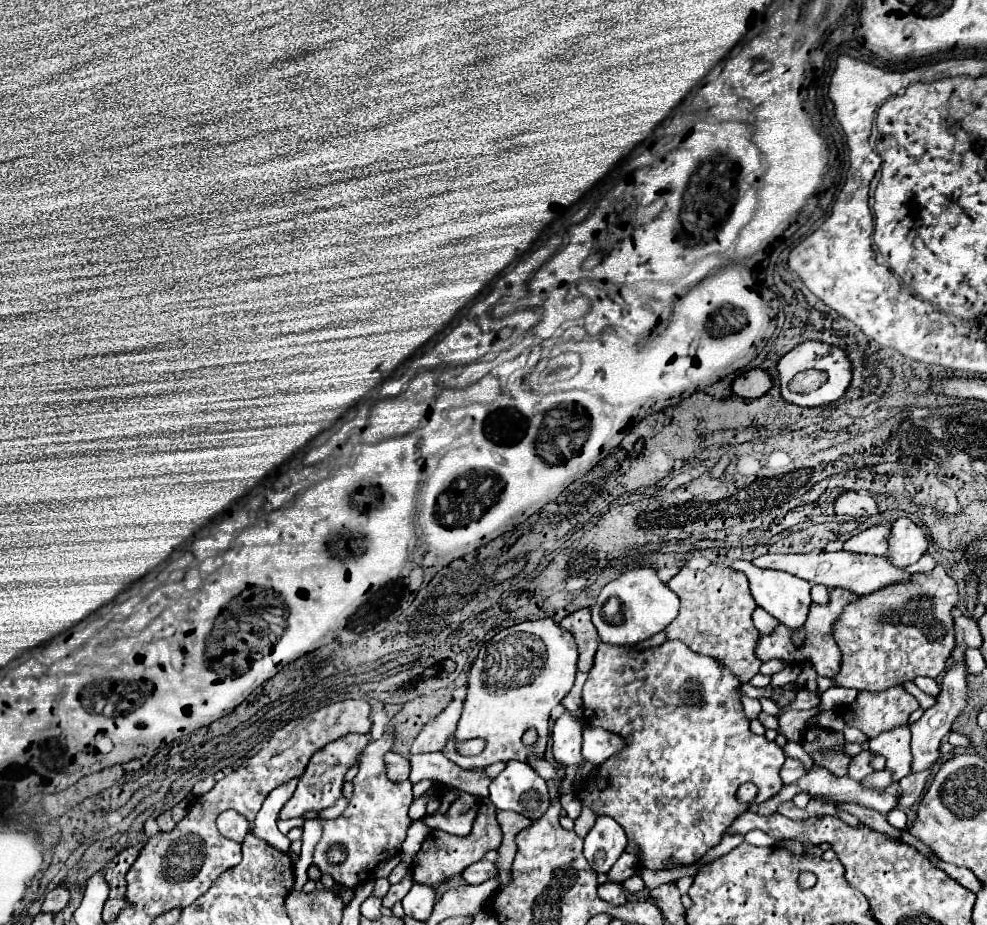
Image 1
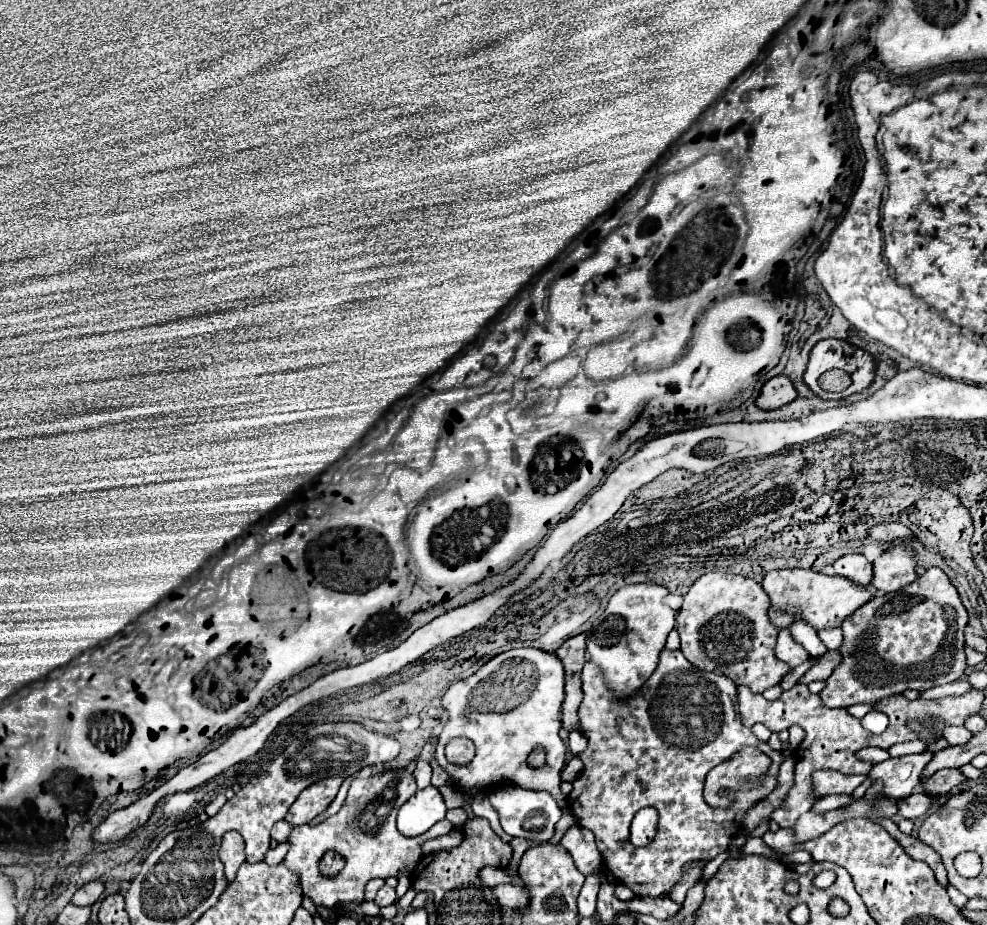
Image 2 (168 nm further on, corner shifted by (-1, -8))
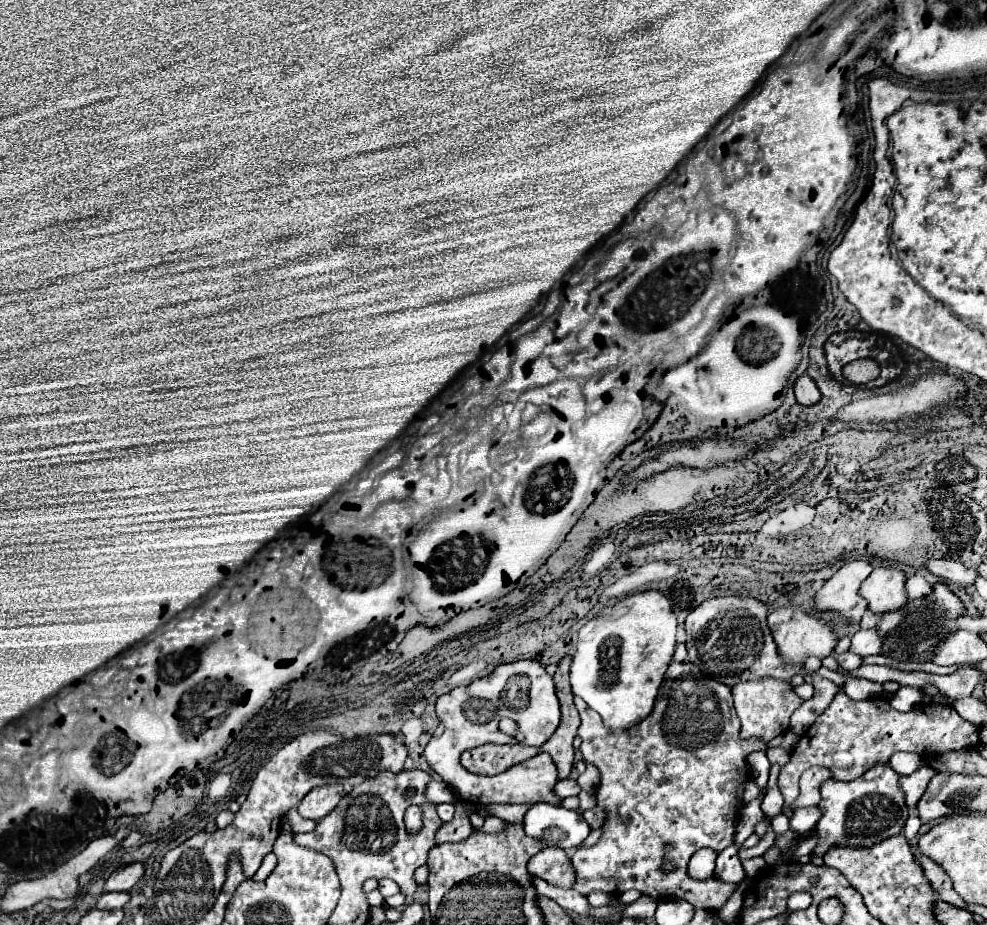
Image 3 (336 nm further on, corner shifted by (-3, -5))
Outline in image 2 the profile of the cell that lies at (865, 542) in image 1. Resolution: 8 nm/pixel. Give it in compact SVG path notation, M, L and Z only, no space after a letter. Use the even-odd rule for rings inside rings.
M846 554L832 564L832 574L842 574L866 586L872 580L872 562L864 554Z

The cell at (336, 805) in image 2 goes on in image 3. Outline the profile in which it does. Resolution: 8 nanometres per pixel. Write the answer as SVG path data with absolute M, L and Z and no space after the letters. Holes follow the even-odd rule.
M296 809L288 811L286 821L290 823L290 833L294 833L294 835L298 835L298 833L308 833L308 831L312 831L312 829L316 827L316 823L314 823L314 821L308 821L308 819L300 817Z

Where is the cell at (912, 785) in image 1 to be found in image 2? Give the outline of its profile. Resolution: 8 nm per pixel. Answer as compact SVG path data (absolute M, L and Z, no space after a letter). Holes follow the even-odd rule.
M946 768L946 770L938 770L936 774L932 774L926 782L922 782L922 788L930 794L930 796L942 796L948 794L954 786L958 786L960 782L964 782L966 776L960 774L960 770L956 768Z

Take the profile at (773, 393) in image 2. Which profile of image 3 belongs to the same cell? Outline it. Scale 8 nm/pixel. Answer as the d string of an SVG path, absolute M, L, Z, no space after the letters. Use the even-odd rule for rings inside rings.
M802 375L796 381L794 395L796 395L796 399L798 399L800 405L816 405L822 399L822 393L820 393L818 385L814 383L814 379L808 379L808 375Z

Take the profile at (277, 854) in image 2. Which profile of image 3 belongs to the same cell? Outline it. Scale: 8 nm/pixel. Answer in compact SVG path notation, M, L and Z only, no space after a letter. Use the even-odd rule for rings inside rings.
M273 852L268 853L259 867L258 871L253 876L255 881L263 881L268 875L272 872L274 867L276 866L277 858Z

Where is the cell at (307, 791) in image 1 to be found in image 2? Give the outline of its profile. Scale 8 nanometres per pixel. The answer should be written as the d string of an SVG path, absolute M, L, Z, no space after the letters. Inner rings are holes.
M328 776L328 778L322 778L314 784L310 784L308 788L304 788L300 792L300 796L296 798L296 802L290 806L284 820L294 824L294 826L308 824L310 820L314 820L336 798L342 780L344 780L342 776Z

